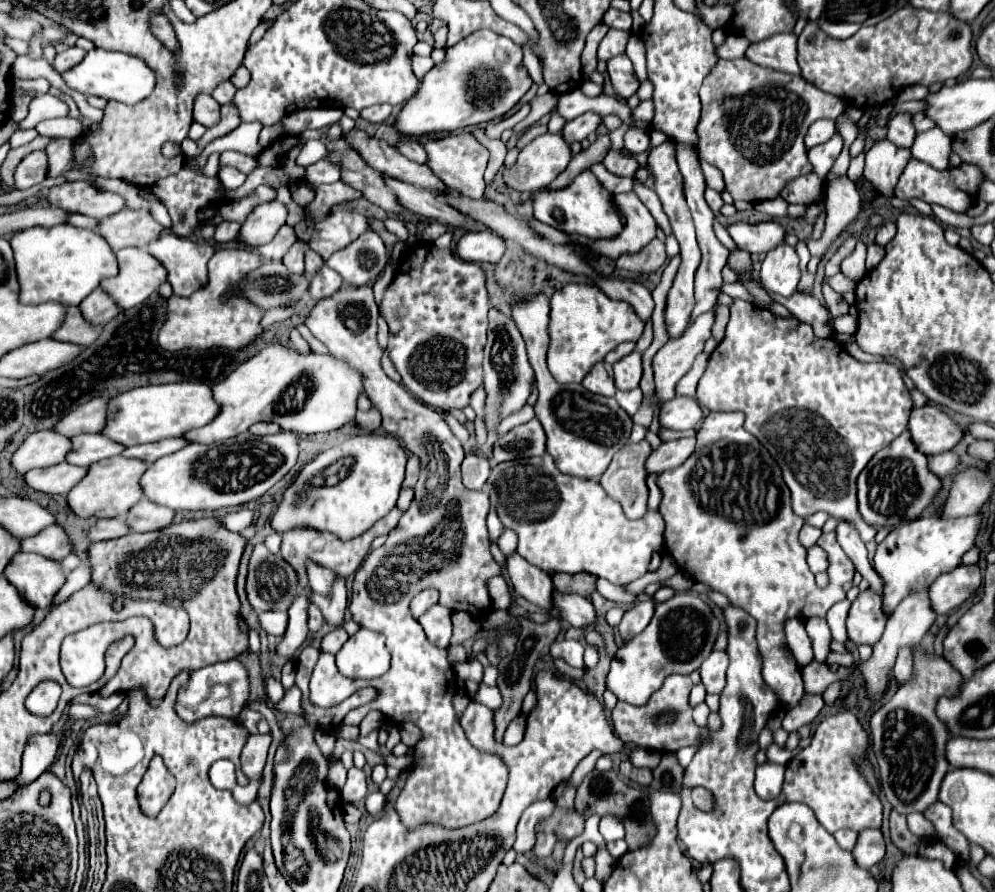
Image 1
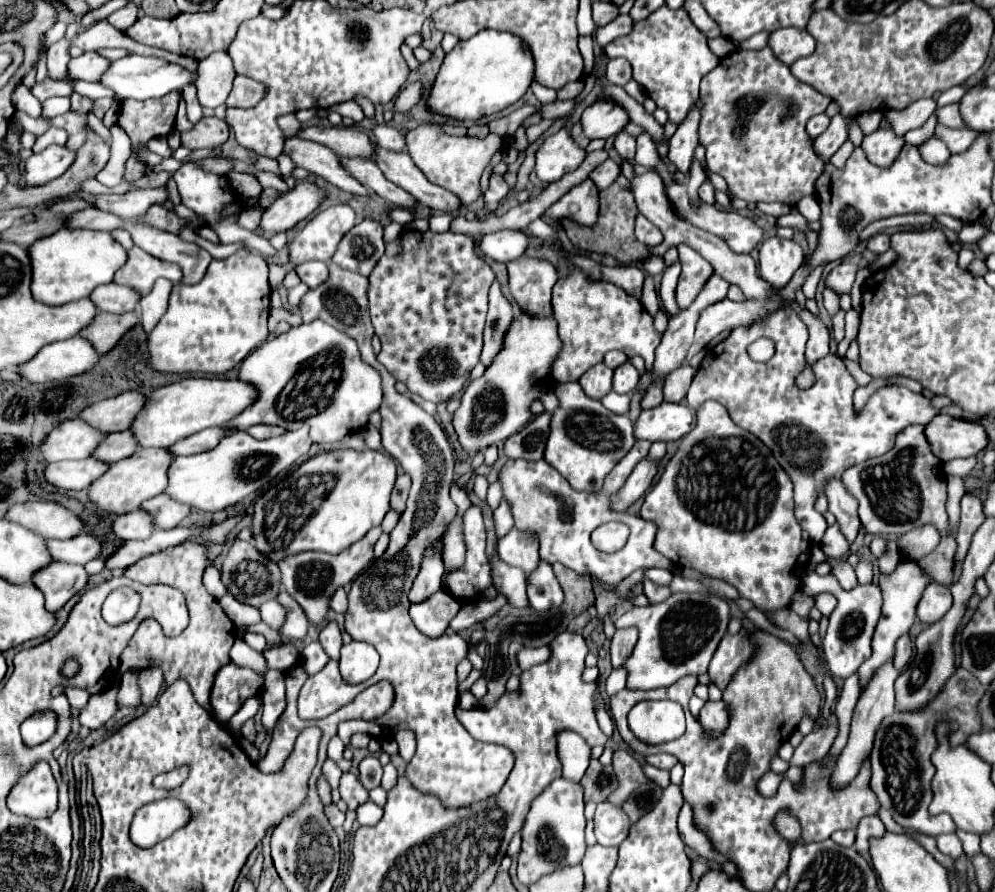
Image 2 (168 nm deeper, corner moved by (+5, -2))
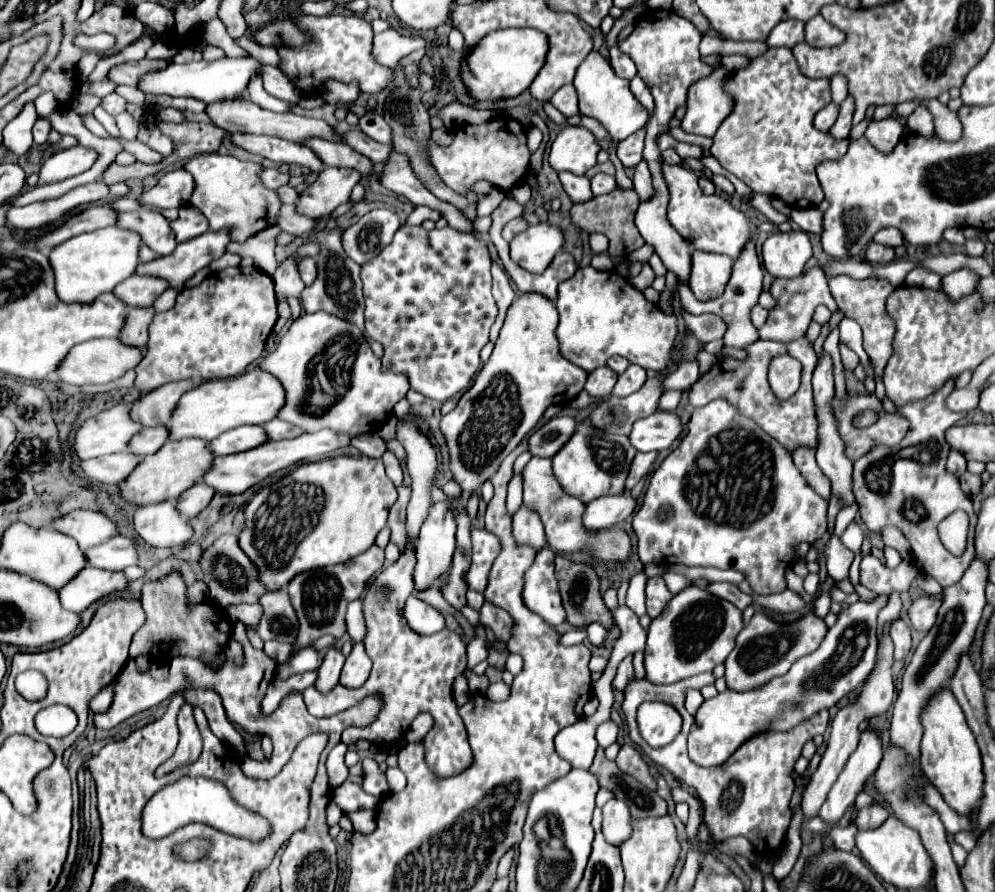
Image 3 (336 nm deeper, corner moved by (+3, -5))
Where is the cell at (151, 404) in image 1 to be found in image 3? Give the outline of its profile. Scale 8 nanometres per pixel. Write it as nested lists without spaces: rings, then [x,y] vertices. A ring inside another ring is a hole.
[[[253,368],[241,376],[225,378],[225,380],[207,380],[199,386],[187,390],[169,418],[169,440],[183,440],[183,438],[199,438],[199,440],[213,440],[221,432],[243,426],[243,424],[265,424],[277,416],[285,404],[285,390],[275,376],[259,372]]]

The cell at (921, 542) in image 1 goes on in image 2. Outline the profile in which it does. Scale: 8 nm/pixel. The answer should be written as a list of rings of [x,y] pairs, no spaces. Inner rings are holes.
[[[905,559],[897,565],[897,569],[891,575],[879,575],[879,587],[883,591],[883,611],[881,611],[881,619],[877,623],[875,635],[873,635],[873,655],[859,667],[857,675],[859,675],[859,691],[863,691],[867,687],[867,683],[871,681],[871,677],[875,675],[875,671],[889,663],[893,659],[893,651],[895,651],[895,641],[909,631],[909,627],[915,621],[915,609],[919,603],[919,597],[923,593],[923,589],[929,585],[929,577],[919,569],[919,563],[915,559]]]

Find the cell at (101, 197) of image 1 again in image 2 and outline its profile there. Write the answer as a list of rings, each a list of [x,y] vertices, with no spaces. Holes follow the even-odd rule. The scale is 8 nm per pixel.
[[[157,187],[157,189],[131,189],[123,195],[97,195],[95,197],[95,207],[115,213],[117,217],[131,219],[137,215],[147,213],[151,205],[161,205],[169,201],[167,189]]]

